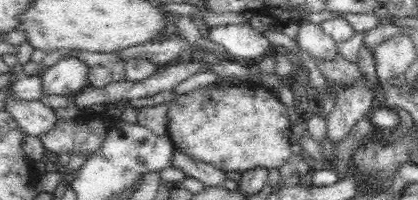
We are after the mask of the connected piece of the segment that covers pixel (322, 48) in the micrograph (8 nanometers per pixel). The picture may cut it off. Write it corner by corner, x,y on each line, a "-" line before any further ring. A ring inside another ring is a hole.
301,21
299,34
295,38
302,51
307,52
315,60
336,60
342,54
337,42
327,35
320,25
309,21

